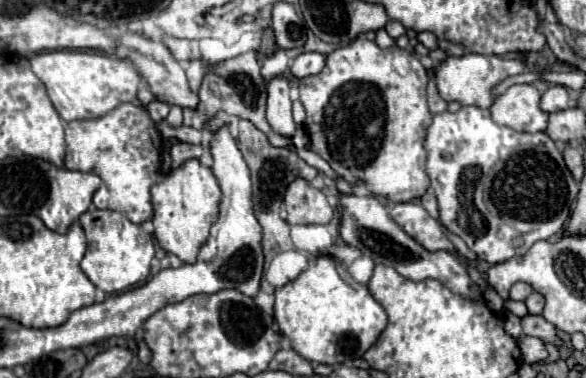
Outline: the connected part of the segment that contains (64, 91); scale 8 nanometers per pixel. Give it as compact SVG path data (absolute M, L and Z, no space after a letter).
M55 50L35 54L31 58L31 70L45 84L55 110L63 118L63 134L65 126L71 120L101 118L123 102L143 106L141 100L137 98L139 84L143 78L129 58L117 58L101 52L83 50Z

